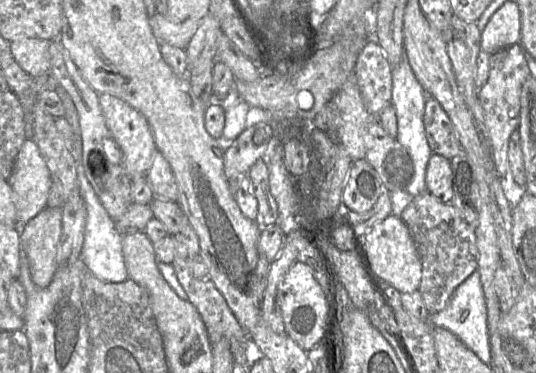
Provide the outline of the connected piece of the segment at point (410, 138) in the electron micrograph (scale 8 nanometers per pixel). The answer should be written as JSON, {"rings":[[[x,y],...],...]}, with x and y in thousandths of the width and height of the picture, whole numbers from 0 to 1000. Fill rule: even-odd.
{"rings":[[[754,150],[752,158],[744,172],[735,177],[731,182],[731,282],[737,290],[737,306],[741,316],[741,375],[743,381],[754,394],[754,399],[763,413],[772,448],[771,472],[765,483],[765,488],[759,496],[757,512],[759,515],[771,515],[774,523],[778,523],[784,512],[787,517],[799,515],[795,504],[795,488],[793,488],[793,469],[795,469],[795,450],[800,432],[800,424],[806,416],[806,405],[800,394],[797,367],[793,359],[791,346],[791,298],[793,298],[793,244],[787,236],[785,225],[780,220],[759,155]]]}

